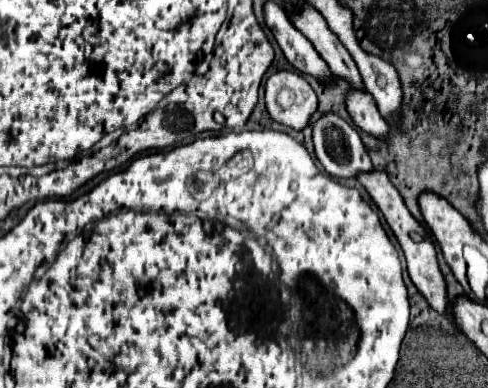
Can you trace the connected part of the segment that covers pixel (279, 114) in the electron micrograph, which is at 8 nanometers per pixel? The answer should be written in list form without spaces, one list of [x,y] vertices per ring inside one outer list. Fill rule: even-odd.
[[[287,70],[275,72],[267,80],[265,102],[267,102],[267,112],[271,114],[271,118],[293,130],[307,128],[317,110],[317,96],[315,96],[313,88],[297,72],[287,72]],[[283,88],[289,88],[295,94],[293,100],[289,100],[291,106],[287,106],[287,108],[279,106],[279,100],[277,100],[277,94]]]

